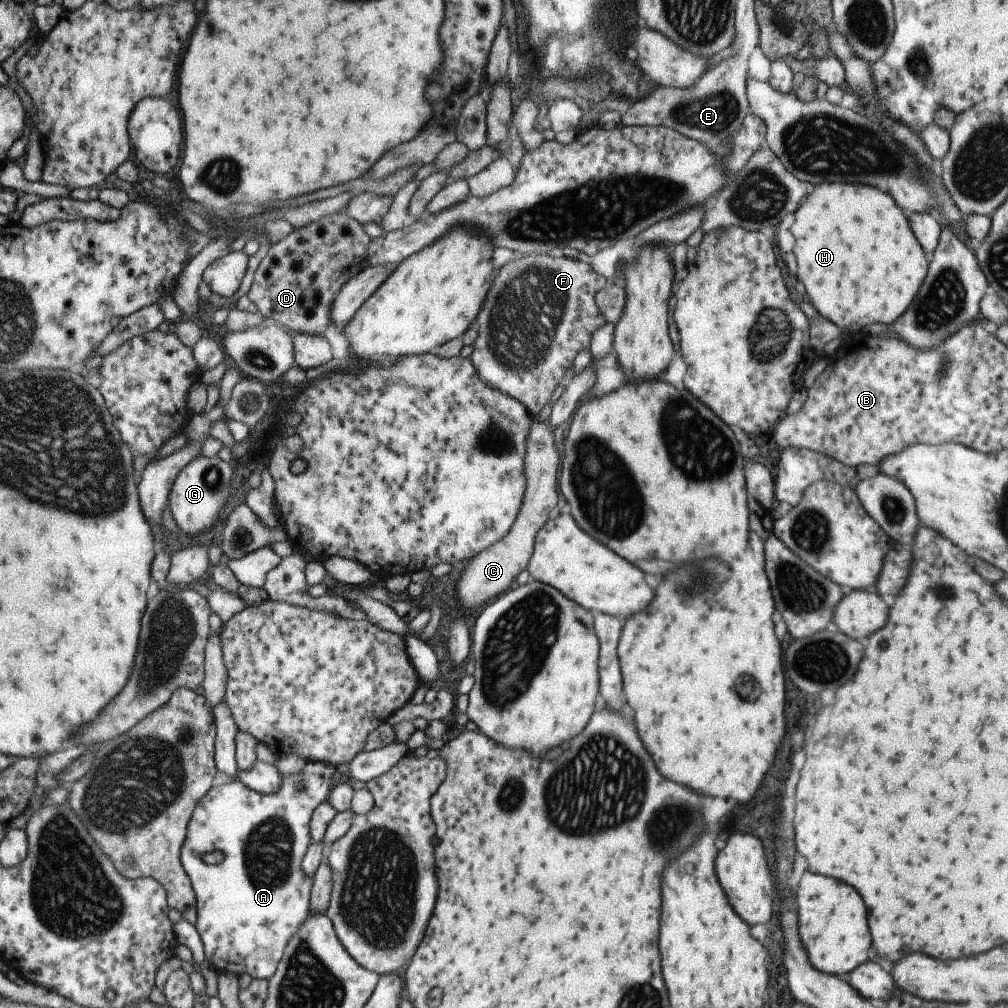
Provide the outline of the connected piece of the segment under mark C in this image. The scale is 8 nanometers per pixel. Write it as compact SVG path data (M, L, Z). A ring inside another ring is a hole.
M533 417L528 426L524 446L524 493L518 506L513 524L507 534L494 542L489 548L476 554L472 561L463 568L459 580L455 582L455 598L461 608L475 608L479 604L487 604L497 595L504 593L515 583L515 577L521 570L525 570L532 553L533 543L537 531L548 519L549 510L557 504L557 466L559 458L553 443L552 426L548 421L539 421Z

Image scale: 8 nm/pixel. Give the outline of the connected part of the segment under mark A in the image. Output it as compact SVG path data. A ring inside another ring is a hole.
M305 761L304 766L296 775L280 774L280 785L276 791L269 794L261 794L251 790L237 779L227 780L222 774L218 774L212 782L209 790L197 801L192 808L189 822L185 829L185 836L180 848L180 863L189 878L191 888L194 892L194 907L196 908L195 930L199 935L202 947L204 948L204 960L211 964L217 973L230 972L233 974L249 974L251 978L268 979L273 976L278 962L282 957L285 945L288 940L297 932L301 923L306 919L308 914L308 898L313 879L308 877L300 867L302 856L305 854L309 846L310 834L308 831L308 820L310 819L313 809L322 802L327 800L329 791L336 782L331 780L331 776L335 774L336 768L333 765L321 761ZM212 853L220 853L221 859L212 858Z

